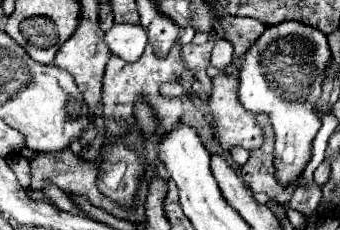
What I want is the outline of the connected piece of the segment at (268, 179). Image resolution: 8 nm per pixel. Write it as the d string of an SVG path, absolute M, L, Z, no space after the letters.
M256 116L256 124L262 126L264 144L250 152L248 162L240 168L240 176L244 178L246 186L252 192L264 192L272 200L278 200L280 204L288 204L292 198L292 192L296 190L296 184L282 188L274 180L274 166L272 166L272 150L274 150L274 132L270 128L270 120L266 116Z

